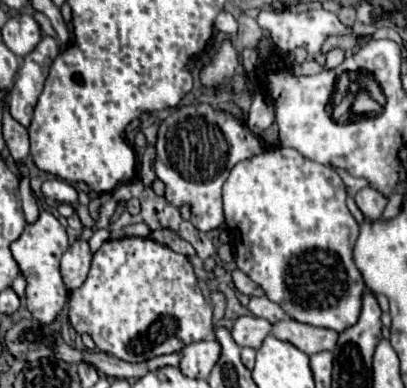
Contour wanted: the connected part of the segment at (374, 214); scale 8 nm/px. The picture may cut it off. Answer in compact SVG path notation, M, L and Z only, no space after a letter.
M364 187L358 195L356 195L356 205L360 207L360 211L364 213L366 219L374 221L374 219L380 219L382 217L382 211L386 207L388 199L378 193L376 189L370 189L370 187Z

